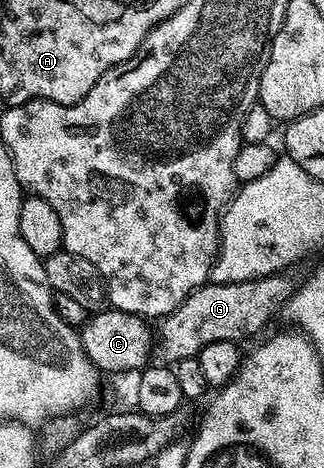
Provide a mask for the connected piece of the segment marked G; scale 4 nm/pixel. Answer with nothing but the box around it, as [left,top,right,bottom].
[153,274,293,365]

